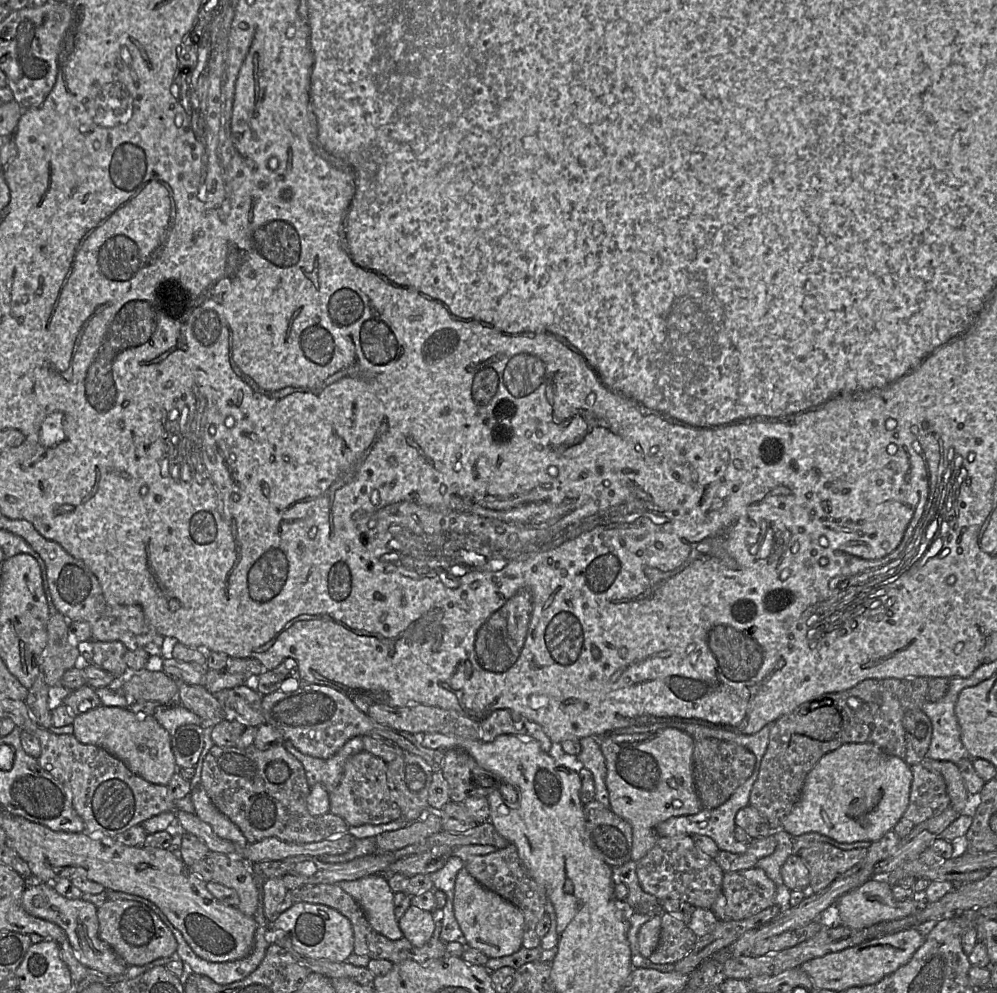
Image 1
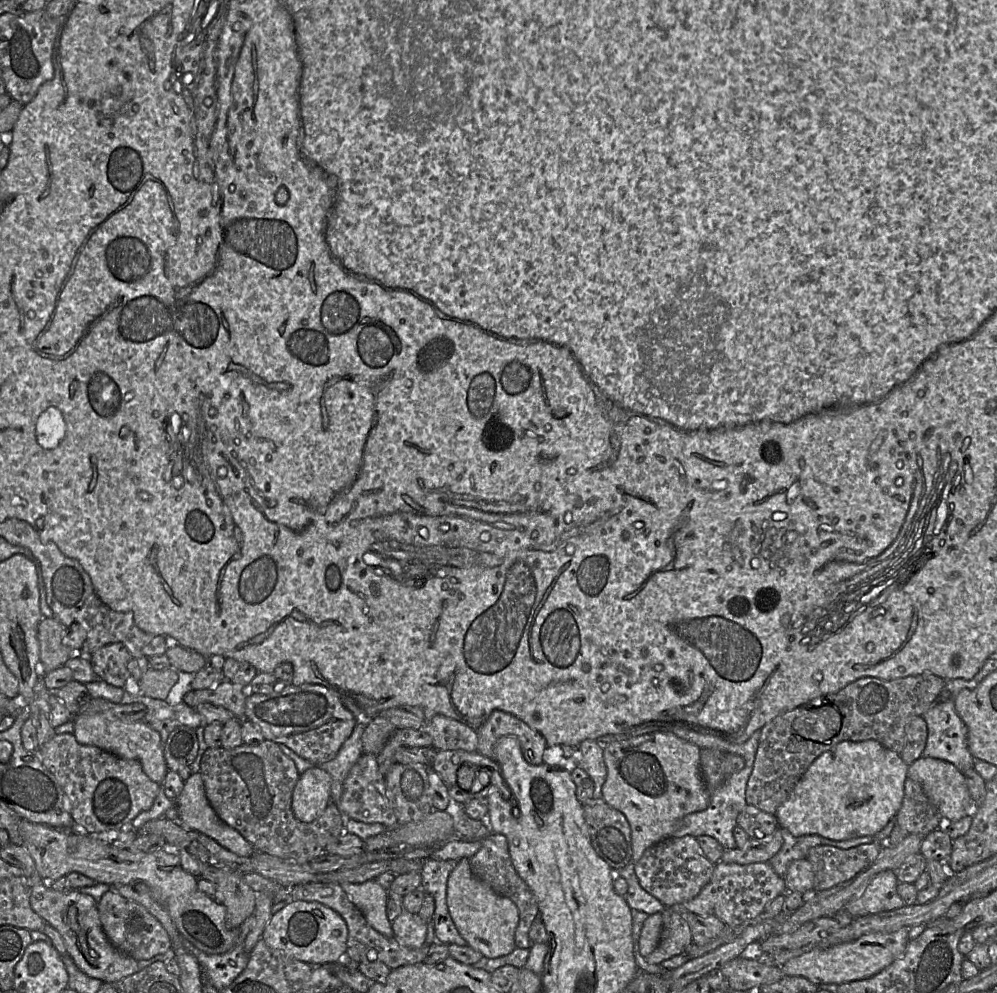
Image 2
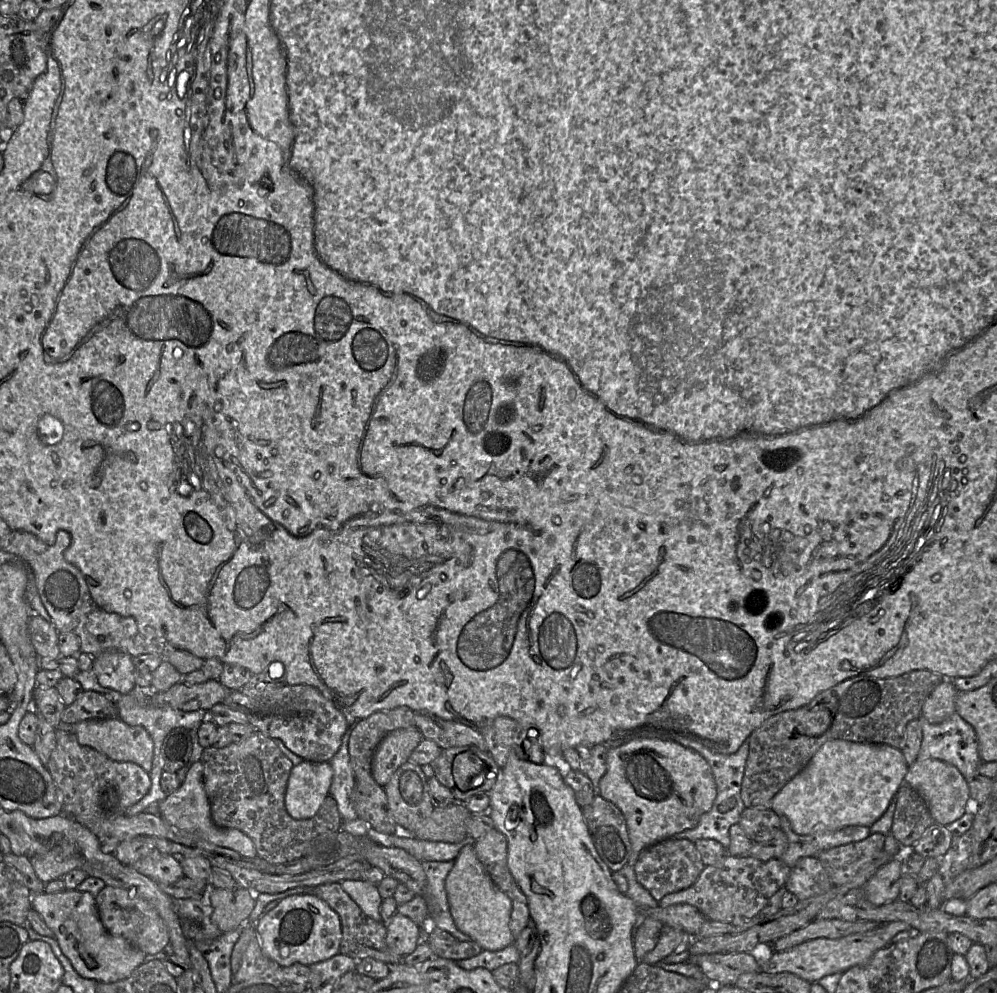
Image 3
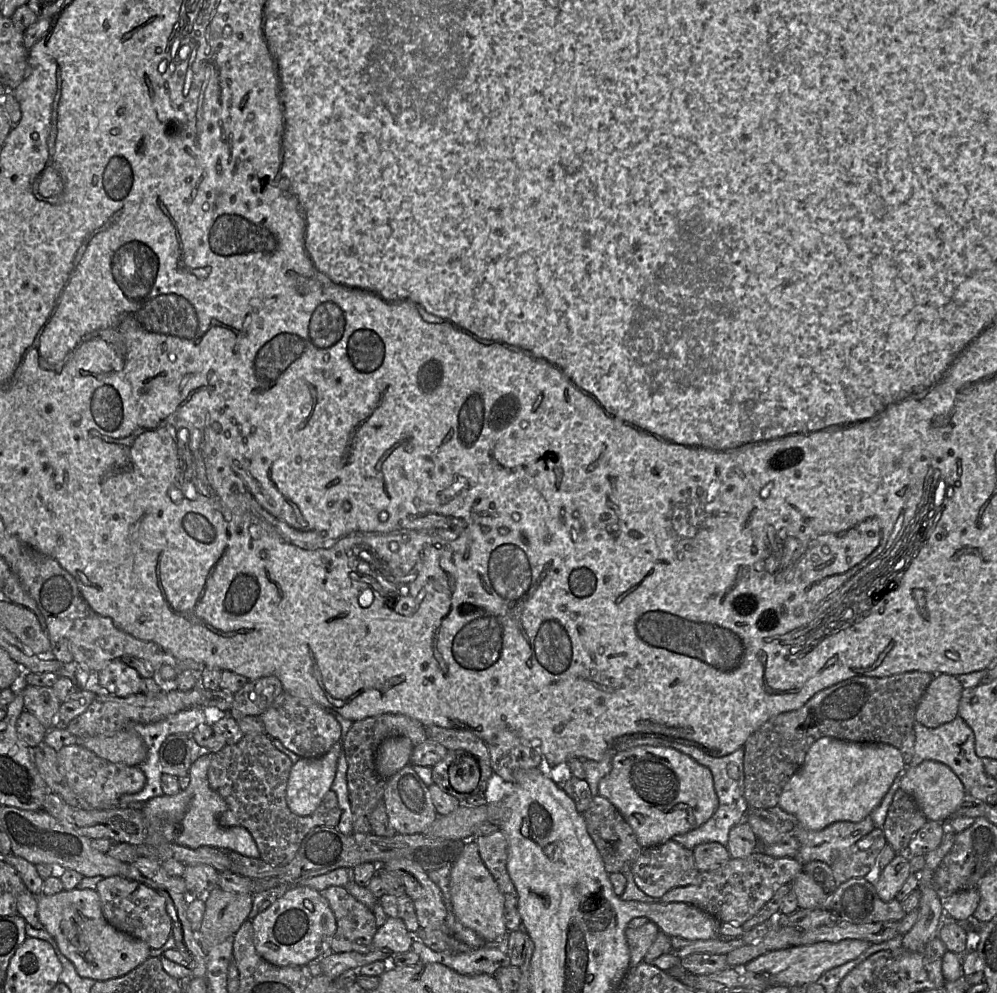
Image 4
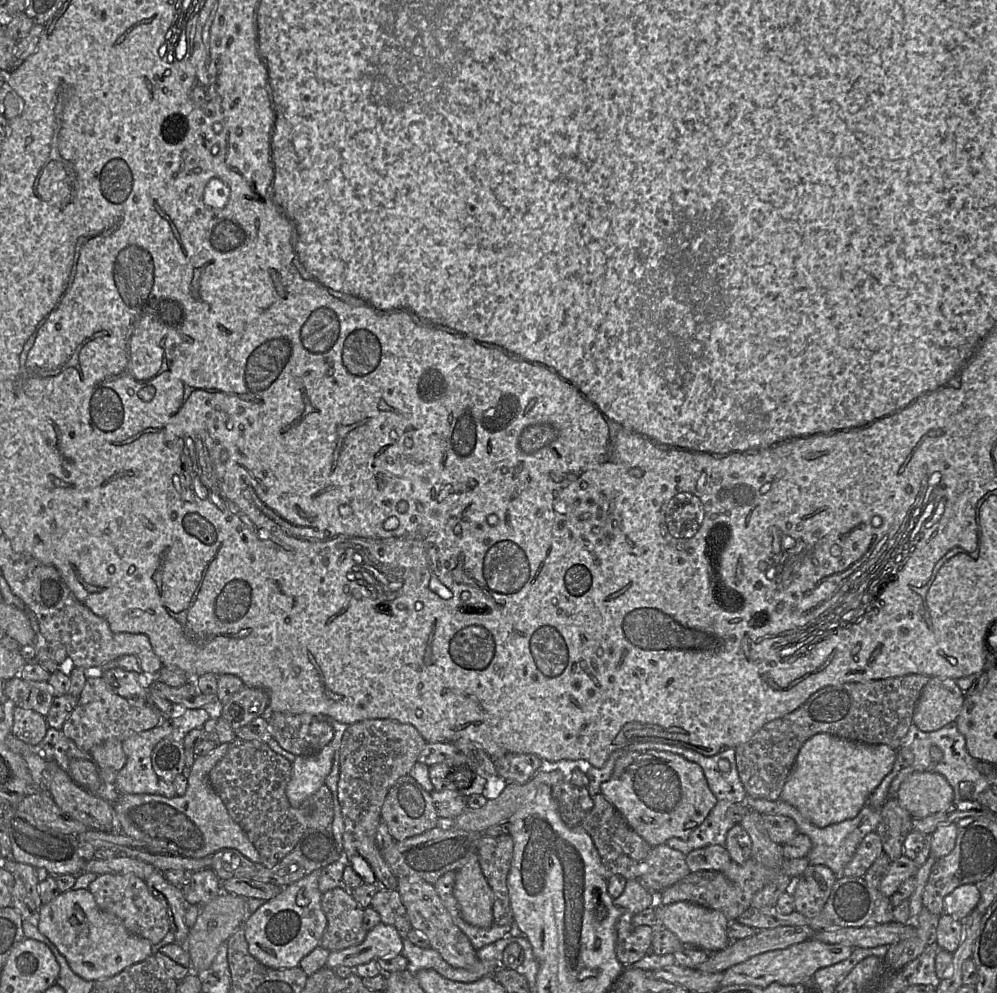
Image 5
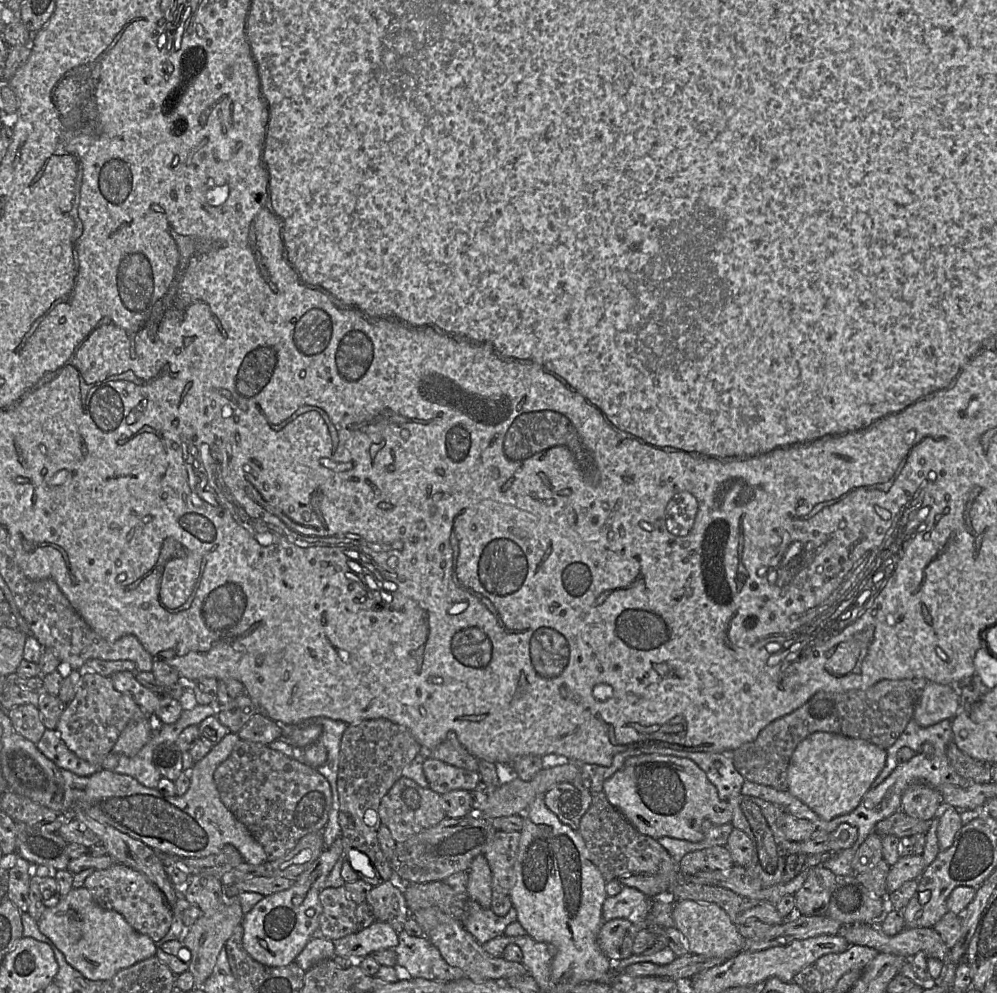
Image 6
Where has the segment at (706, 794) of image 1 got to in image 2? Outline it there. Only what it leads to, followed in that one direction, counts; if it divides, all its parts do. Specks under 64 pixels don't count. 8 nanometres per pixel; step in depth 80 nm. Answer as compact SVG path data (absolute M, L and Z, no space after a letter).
M708 748L700 749L700 772L710 794L744 766L744 758L737 754Z

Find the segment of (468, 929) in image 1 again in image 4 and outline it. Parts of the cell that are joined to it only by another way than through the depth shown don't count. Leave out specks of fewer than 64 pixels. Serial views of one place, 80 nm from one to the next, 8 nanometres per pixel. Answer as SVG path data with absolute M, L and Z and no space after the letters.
M467 841L450 873L450 895L458 921L476 932L485 942L503 940L509 933L504 919L504 896L483 863L475 841Z

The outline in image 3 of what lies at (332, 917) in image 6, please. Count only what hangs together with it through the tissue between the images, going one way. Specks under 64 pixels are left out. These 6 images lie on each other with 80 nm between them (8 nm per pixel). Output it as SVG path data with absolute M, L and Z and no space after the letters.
M340 883L321 884L308 890L310 893L332 908L339 916L341 922L342 938L340 942L339 953L347 955L357 961L366 958L384 962L389 966L395 966L401 963L402 957L394 954L386 944L386 927L382 921L375 921L366 916L359 906L343 890Z

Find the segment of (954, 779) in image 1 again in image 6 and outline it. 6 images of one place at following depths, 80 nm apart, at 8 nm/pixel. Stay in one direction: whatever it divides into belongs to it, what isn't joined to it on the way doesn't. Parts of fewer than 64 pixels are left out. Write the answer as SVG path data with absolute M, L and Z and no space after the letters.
M913 784L902 795L901 810L919 820L932 820L943 808L941 793L928 785Z

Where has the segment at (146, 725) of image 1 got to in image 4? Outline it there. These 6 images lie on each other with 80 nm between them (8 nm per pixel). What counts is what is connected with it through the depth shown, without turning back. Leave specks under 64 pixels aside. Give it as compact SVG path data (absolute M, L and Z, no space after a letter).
M126 729L112 736L77 737L76 743L112 763L138 766L147 756L147 747L135 731Z

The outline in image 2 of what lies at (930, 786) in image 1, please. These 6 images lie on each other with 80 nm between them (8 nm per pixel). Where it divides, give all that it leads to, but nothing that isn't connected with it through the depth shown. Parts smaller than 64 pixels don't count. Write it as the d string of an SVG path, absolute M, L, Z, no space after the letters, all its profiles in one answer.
M909 778L905 781L903 802L895 819L896 825L908 834L921 836L925 836L935 829L943 828L945 824L922 786Z

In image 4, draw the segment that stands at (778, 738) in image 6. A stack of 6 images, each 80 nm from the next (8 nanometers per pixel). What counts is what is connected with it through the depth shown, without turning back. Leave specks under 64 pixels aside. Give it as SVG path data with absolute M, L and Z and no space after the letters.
M921 671L889 677L856 676L817 692L797 710L770 718L743 744L744 797L749 809L767 809L778 805L785 784L800 768L811 745L822 737L857 743L887 743L900 748L907 734L913 731L917 705L934 677L932 673Z

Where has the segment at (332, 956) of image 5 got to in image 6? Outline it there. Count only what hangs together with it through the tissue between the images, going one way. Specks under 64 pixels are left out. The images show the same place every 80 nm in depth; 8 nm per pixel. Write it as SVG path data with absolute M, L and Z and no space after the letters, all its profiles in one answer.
M375 921L369 927L333 942L335 956L357 961L374 951L395 949L399 939L398 933L389 924Z

